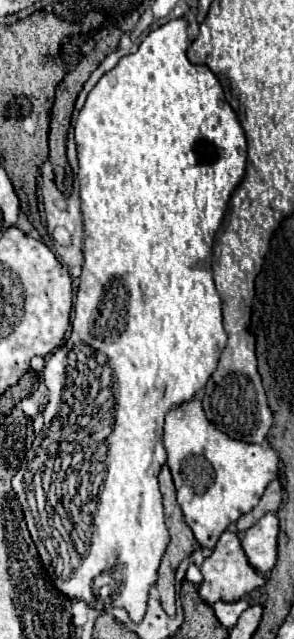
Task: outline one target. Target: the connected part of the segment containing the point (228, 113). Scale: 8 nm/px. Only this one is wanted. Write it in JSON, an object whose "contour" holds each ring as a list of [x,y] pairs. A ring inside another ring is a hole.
{"contour":[[[178,17],[150,31],[146,39],[140,43],[136,53],[124,55],[112,71],[102,75],[96,87],[88,93],[88,99],[82,111],[78,113],[78,119],[74,125],[74,141],[76,141],[78,161],[80,161],[78,177],[80,177],[80,199],[82,199],[82,215],[84,215],[84,265],[82,265],[76,305],[74,305],[72,335],[60,349],[56,349],[56,353],[52,353],[52,357],[46,361],[46,367],[44,367],[44,381],[50,391],[50,401],[42,413],[44,427],[46,427],[46,431],[42,429],[42,433],[46,433],[46,441],[50,441],[50,437],[56,437],[56,443],[78,443],[78,447],[82,447],[82,453],[98,453],[100,459],[106,455],[106,475],[102,481],[102,489],[100,489],[100,497],[98,497],[98,505],[96,505],[96,513],[92,521],[92,541],[90,541],[88,555],[84,557],[82,565],[72,571],[70,579],[64,581],[57,577],[56,587],[72,599],[84,599],[96,611],[108,611],[112,605],[124,607],[130,613],[132,621],[142,621],[146,613],[148,589],[156,583],[158,565],[170,541],[168,529],[164,525],[162,495],[158,489],[158,473],[160,473],[160,467],[166,463],[164,447],[162,447],[164,415],[168,413],[170,407],[192,399],[206,385],[226,345],[226,331],[222,327],[220,295],[214,287],[210,259],[212,259],[214,235],[222,223],[232,191],[236,189],[238,181],[242,181],[242,173],[246,165],[244,129],[234,109],[230,107],[230,103],[224,99],[224,91],[216,75],[206,65],[194,65],[188,61],[186,29],[188,29],[188,21],[184,17]],[[114,389],[118,389],[116,413],[114,413]],[[114,565],[122,565],[122,579],[104,579],[106,589],[100,589],[100,587],[94,589],[96,585],[94,577],[98,577],[102,569],[114,569]]]}

